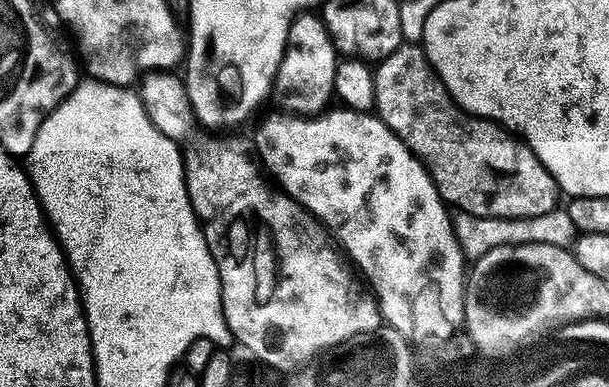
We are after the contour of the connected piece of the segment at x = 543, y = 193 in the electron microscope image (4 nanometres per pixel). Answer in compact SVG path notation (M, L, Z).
M422 45L398 46L374 67L375 105L374 113L397 135L415 157L427 169L437 192L448 207L479 217L523 218L553 212L560 205L561 191L553 176L537 160L537 156L511 131L503 129L489 118L479 118L462 110L451 99L445 84L435 75L431 61L427 59Z

